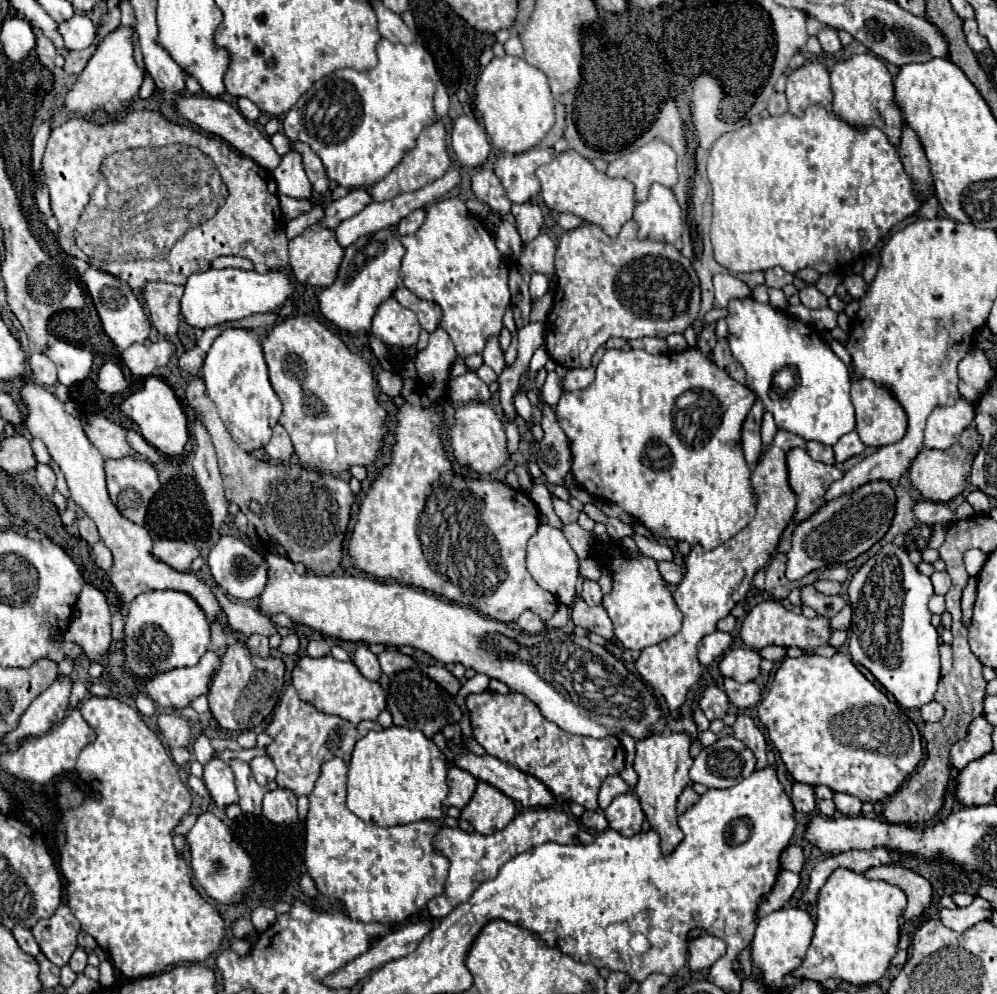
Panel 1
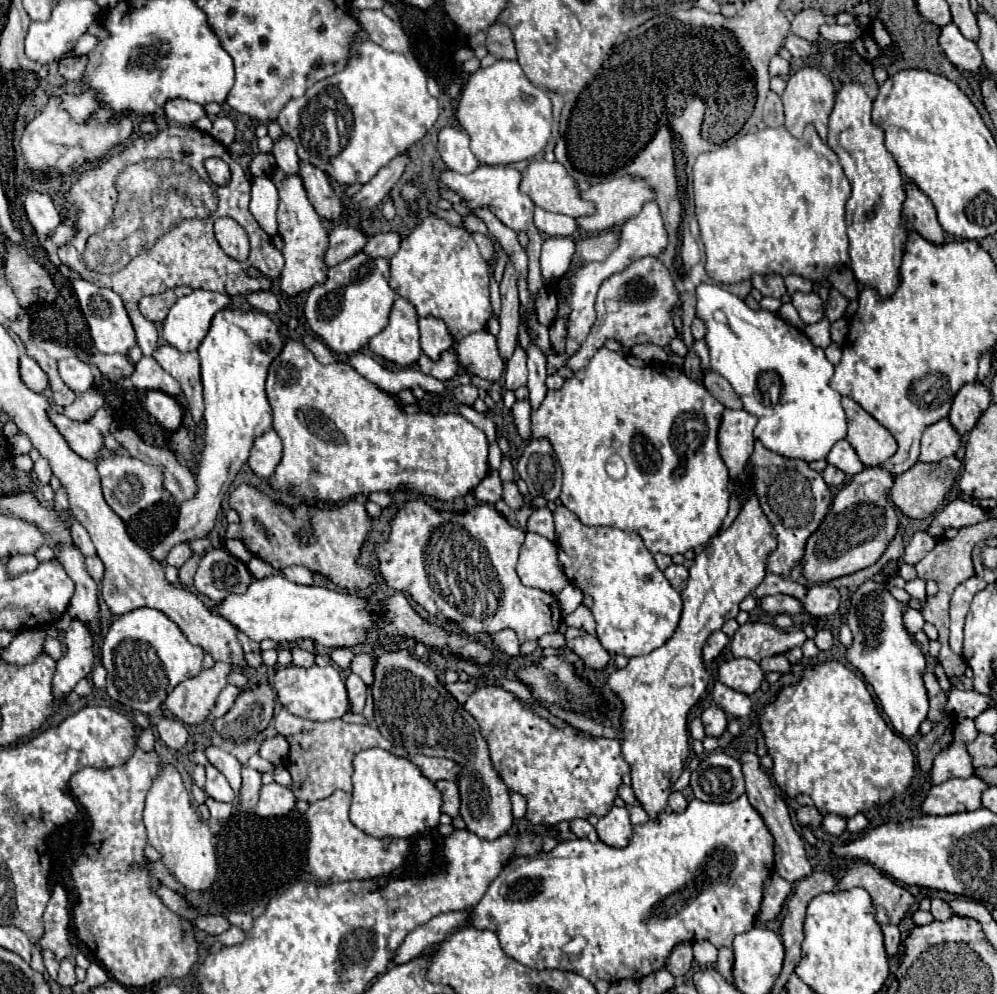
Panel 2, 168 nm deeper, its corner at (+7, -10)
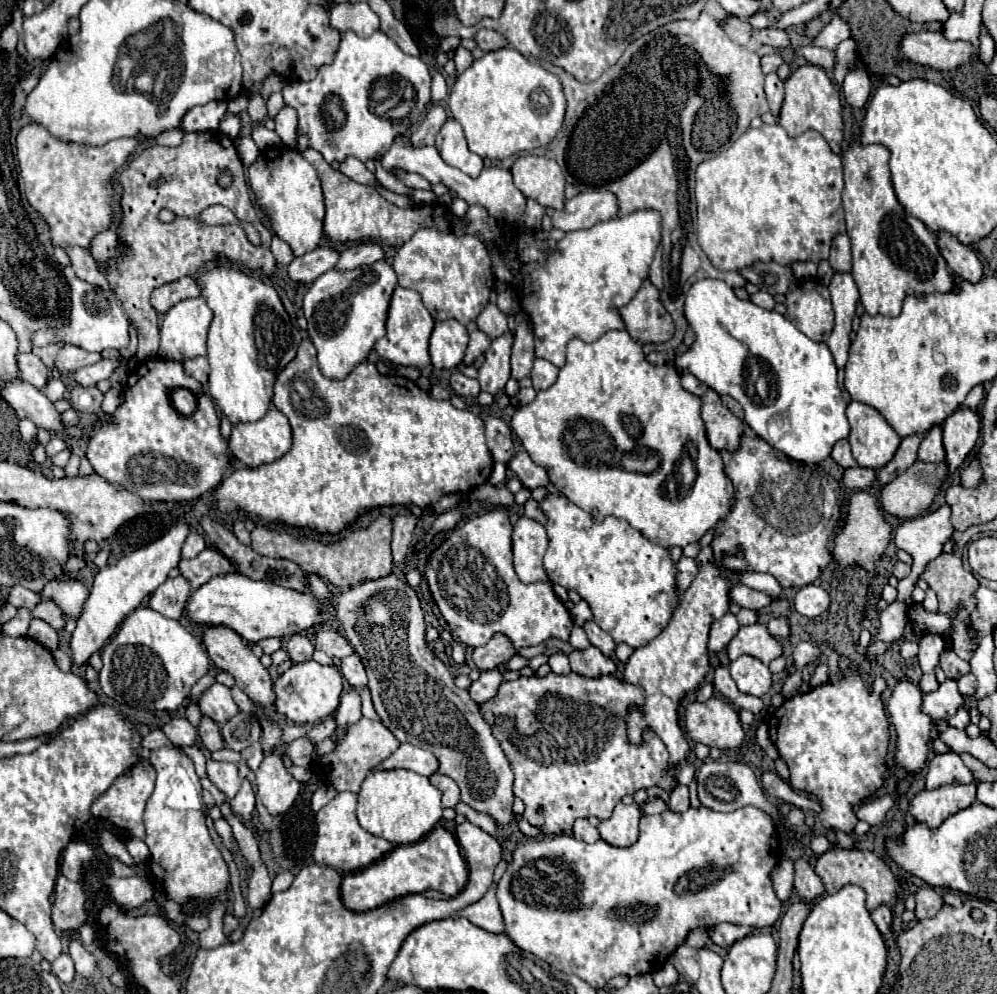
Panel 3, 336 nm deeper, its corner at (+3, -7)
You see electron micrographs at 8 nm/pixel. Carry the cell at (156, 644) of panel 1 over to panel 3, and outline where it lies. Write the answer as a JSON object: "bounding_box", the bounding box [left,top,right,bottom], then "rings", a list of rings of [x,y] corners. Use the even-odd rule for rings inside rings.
{"bounding_box":[100,605,210,711],"rings":[[[140,605],[102,647],[102,663],[100,685],[114,701],[148,711],[176,711],[190,697],[192,685],[208,671],[210,657],[200,639],[186,631],[180,621]]]}

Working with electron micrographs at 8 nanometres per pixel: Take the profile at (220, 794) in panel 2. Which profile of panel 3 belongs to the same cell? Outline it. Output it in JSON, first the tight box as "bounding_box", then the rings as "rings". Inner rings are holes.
{"bounding_box":[206,761,240,797],"rings":[[[208,761],[206,767],[208,779],[226,795],[234,797],[240,789],[240,777],[238,777],[238,767],[234,763],[218,763],[218,761]]]}

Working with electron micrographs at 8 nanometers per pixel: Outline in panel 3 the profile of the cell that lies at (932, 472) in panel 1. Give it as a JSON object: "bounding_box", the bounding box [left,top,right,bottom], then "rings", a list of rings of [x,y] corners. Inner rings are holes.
{"bounding_box":[880,461,948,519],"rings":[[[916,461],[902,475],[898,475],[888,487],[880,489],[880,505],[888,515],[896,515],[900,519],[920,517],[930,509],[930,505],[934,503],[934,499],[946,479],[948,479],[948,463],[946,461],[940,461],[940,463]]]}

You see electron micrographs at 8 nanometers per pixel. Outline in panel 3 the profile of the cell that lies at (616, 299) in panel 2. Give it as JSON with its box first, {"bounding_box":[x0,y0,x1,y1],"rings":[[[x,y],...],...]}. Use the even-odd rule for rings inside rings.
{"bounding_box":[618,277,674,343],"rings":[[[648,277],[632,301],[618,307],[618,313],[634,341],[666,343],[674,337],[674,321],[660,303],[660,293]]]}

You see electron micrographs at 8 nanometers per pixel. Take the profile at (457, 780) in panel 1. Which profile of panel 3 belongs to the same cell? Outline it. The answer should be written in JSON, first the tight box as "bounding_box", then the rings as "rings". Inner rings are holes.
{"bounding_box":[430,773,460,807],"rings":[[[434,773],[430,777],[430,783],[442,791],[442,805],[444,807],[456,807],[460,803],[460,789],[454,779],[440,775],[440,773]]]}

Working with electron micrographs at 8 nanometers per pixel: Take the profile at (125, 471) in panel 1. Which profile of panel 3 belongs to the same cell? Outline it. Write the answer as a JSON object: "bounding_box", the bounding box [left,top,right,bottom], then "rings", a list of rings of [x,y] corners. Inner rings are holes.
{"bounding_box":[86,359,228,503],"rings":[[[148,359],[134,369],[126,381],[124,399],[120,407],[114,411],[114,423],[104,423],[102,429],[88,441],[86,451],[88,461],[92,463],[94,471],[104,477],[108,483],[120,485],[128,493],[136,495],[142,503],[176,503],[186,499],[198,499],[200,495],[212,491],[224,471],[228,469],[228,445],[220,435],[220,417],[210,397],[202,395],[202,385],[196,379],[184,375],[180,363],[172,363],[166,359]],[[176,387],[186,387],[196,393],[198,407],[192,415],[182,417],[170,405],[170,391]]]}

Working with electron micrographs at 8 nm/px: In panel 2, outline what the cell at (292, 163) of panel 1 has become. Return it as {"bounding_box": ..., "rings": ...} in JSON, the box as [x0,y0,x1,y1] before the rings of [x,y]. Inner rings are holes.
{"bounding_box":[272,134,298,174],"rings":[[[280,134],[280,138],[274,142],[272,154],[274,154],[280,170],[284,170],[286,174],[296,174],[298,172],[296,142],[292,142],[292,138],[288,138],[288,134]]]}

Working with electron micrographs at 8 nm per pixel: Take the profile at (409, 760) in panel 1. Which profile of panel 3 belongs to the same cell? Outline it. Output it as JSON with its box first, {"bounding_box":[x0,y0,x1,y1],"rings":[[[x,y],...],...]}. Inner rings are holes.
{"bounding_box":[358,769,442,845],"rings":[[[406,769],[374,771],[362,781],[358,793],[358,821],[368,833],[376,837],[392,841],[396,845],[408,845],[430,833],[442,819],[440,797],[440,789],[436,789],[428,777],[422,777],[418,773]]]}

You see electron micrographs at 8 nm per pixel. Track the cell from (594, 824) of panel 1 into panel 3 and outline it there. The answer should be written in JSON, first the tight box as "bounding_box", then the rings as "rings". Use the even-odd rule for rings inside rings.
{"bounding_box":[574,819,600,843],"rings":[[[576,819],[574,823],[574,837],[582,839],[586,843],[594,843],[596,839],[600,839],[600,833],[594,825],[590,825],[588,819]]]}

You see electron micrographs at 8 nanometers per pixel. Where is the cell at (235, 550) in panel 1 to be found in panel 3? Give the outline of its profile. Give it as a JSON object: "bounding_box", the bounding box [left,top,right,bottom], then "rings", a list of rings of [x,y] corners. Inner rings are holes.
{"bounding_box":[178,547,238,589],"rings":[[[206,547],[196,559],[182,559],[178,569],[194,589],[202,587],[212,577],[226,577],[238,571],[236,565],[214,547]]]}

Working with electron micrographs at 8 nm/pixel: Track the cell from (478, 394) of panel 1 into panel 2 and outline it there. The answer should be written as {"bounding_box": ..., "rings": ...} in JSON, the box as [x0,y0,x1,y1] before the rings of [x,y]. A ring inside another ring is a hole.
{"bounding_box":[454,384,478,406],"rings":[[[458,384],[458,386],[454,388],[454,398],[456,398],[458,402],[462,402],[462,404],[472,406],[474,400],[476,400],[476,396],[478,396],[478,390],[476,390],[474,384]]]}

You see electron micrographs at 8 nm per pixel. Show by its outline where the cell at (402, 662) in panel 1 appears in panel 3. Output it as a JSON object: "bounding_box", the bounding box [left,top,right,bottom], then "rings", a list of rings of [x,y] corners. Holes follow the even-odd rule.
{"bounding_box":[340,653,368,687],"rings":[[[358,653],[344,657],[340,663],[340,671],[352,687],[364,687],[368,683],[368,677],[366,677],[366,671],[364,671],[364,665],[362,665]]]}

